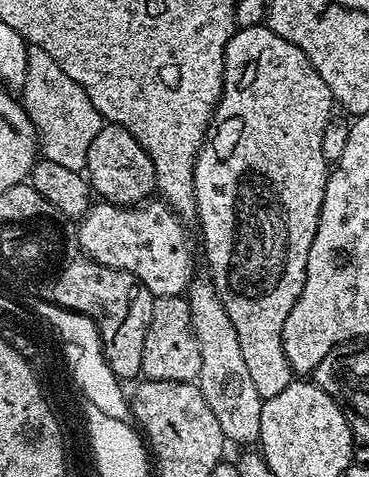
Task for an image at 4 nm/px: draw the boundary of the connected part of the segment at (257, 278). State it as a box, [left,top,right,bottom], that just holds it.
[194,26,336,399]

